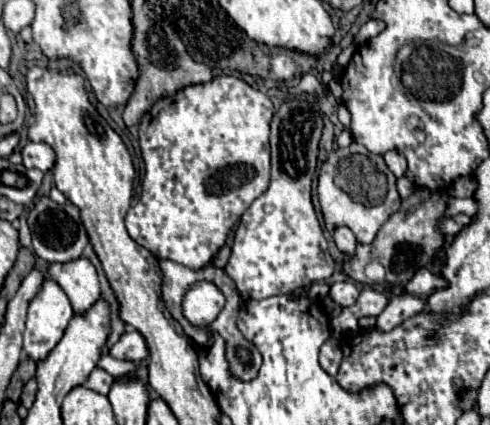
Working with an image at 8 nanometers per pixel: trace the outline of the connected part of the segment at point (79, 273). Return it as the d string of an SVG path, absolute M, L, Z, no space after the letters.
M86 257L68 263L50 263L48 275L64 289L76 313L84 313L100 297L98 273Z

